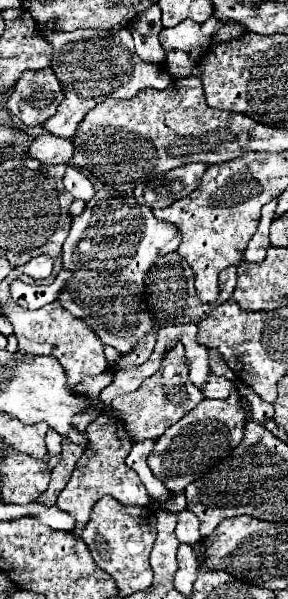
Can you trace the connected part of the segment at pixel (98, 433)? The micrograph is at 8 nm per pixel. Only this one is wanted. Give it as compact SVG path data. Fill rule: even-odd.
M99 416L95 422L87 428L89 446L75 464L73 476L69 484L63 488L63 492L57 498L57 506L77 520L77 528L71 532L75 536L81 536L81 530L85 528L89 520L89 512L95 506L95 502L103 496L113 496L121 504L137 504L137 506L149 506L149 496L137 474L125 464L125 458L133 446L129 438L117 438L117 420L109 416Z

